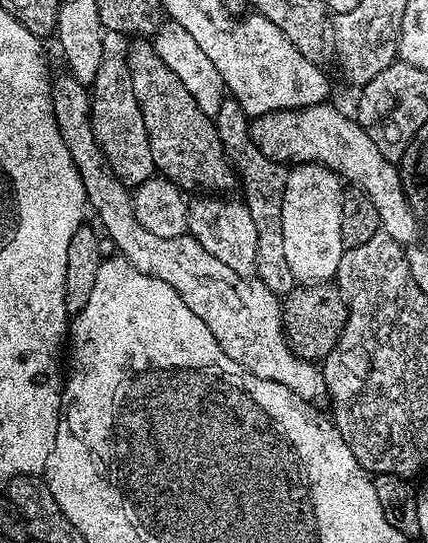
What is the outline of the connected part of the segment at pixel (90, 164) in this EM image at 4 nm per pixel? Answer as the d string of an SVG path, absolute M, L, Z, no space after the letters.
M62 73L59 79L55 78L52 87L54 116L64 137L64 145L80 173L80 181L84 181L86 202L93 214L94 211L98 214L101 230L104 235L106 230L105 238L114 244L117 254L140 269L140 273L148 273L150 278L164 281L167 287L174 288L184 305L188 305L188 309L196 313L208 329L212 329L212 337L216 337L220 349L224 349L232 361L244 365L248 373L284 385L303 401L323 398L326 382L319 364L298 356L286 339L279 296L273 295L260 281L237 275L228 269L228 265L216 261L216 257L212 257L212 253L208 253L208 249L204 249L204 245L189 233L178 237L156 237L148 233L134 216L131 192L110 172L96 141L90 124L90 91L66 73Z

